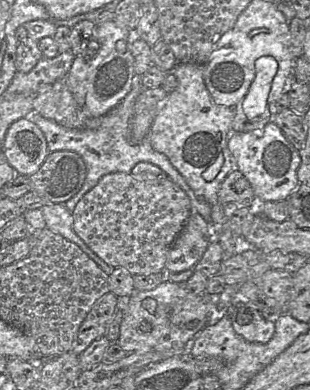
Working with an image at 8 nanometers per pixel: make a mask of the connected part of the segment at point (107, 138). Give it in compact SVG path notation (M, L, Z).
M134 76L131 90L120 104L100 117L100 125L97 128L68 128L38 113L32 113L29 116L29 119L43 132L50 153L62 150L74 151L80 155L85 163L86 178L84 184L64 205L72 213L79 200L98 183L102 176L114 172L131 173L132 168L137 163L147 162L158 166L174 184L187 194L192 211L200 214L207 223L211 223L211 206L208 203L199 202L194 191L188 186L182 175L173 167L169 159L163 153L159 153L152 148L149 142L149 133L139 144L130 141L130 126L134 114L134 105L143 89L139 77Z

